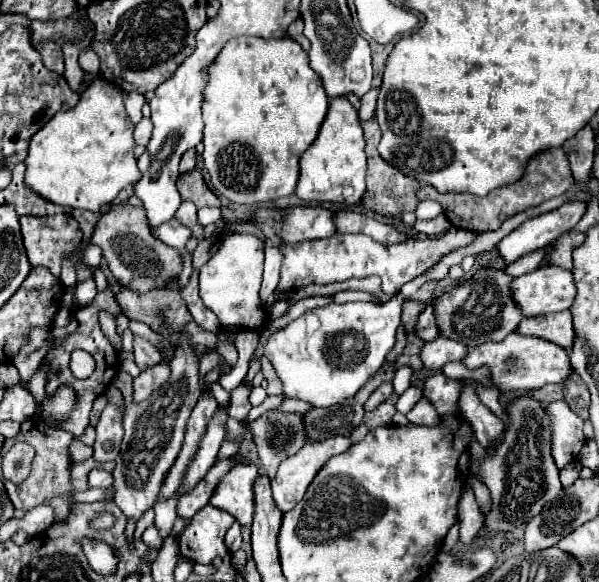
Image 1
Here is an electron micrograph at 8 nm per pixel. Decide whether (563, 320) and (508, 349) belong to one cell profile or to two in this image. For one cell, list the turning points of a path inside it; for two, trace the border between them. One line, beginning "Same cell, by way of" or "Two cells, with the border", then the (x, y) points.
Two cells, with the border (517, 332), (520, 332), (522, 335), (525, 336), (539, 337), (540, 339), (552, 341), (552, 343), (560, 345), (561, 348), (567, 349), (569, 352)

